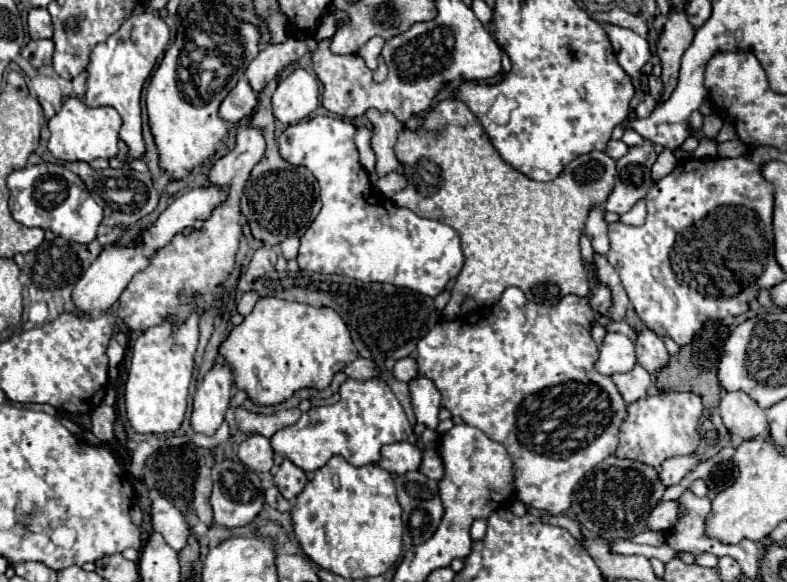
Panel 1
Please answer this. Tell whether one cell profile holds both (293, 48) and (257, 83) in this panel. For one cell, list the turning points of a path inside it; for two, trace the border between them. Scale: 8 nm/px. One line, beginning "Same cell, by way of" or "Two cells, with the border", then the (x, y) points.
Same cell, by way of (266, 56)

